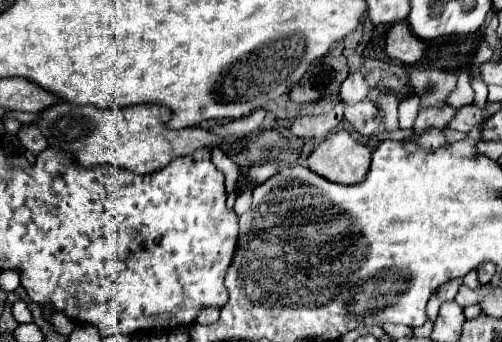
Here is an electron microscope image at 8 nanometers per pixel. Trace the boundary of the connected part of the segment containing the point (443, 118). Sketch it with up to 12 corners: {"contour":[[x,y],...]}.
{"contour":[[449,107],[421,109],[413,125],[413,139],[427,129],[445,129],[457,109]]}

